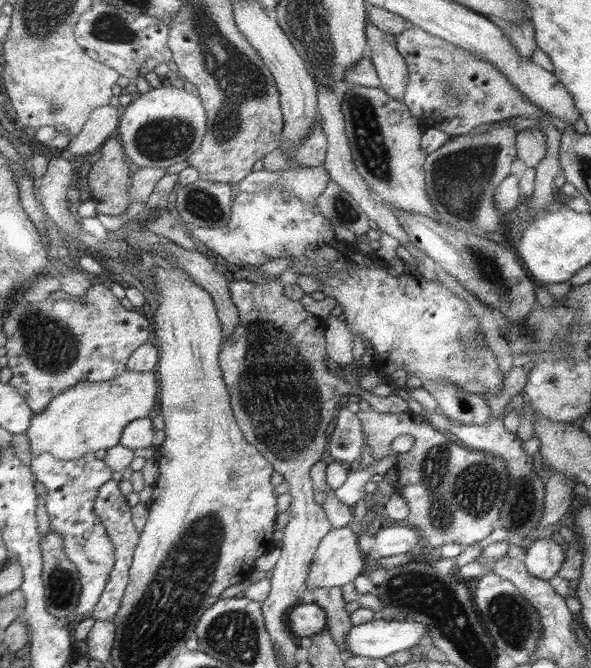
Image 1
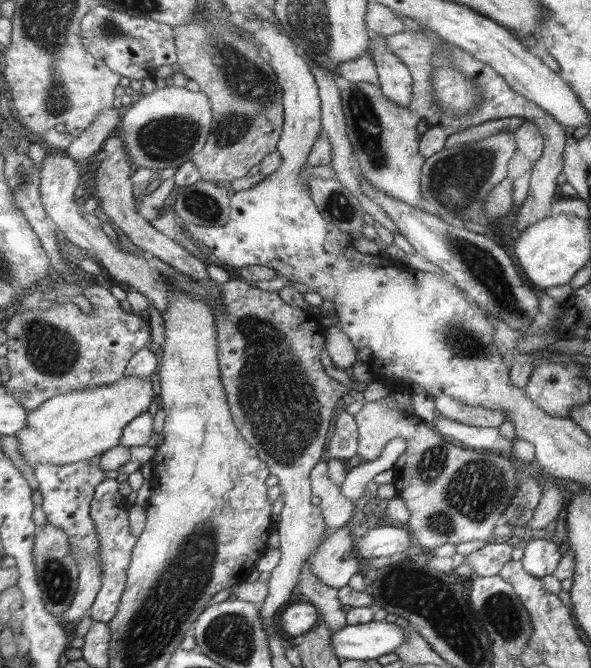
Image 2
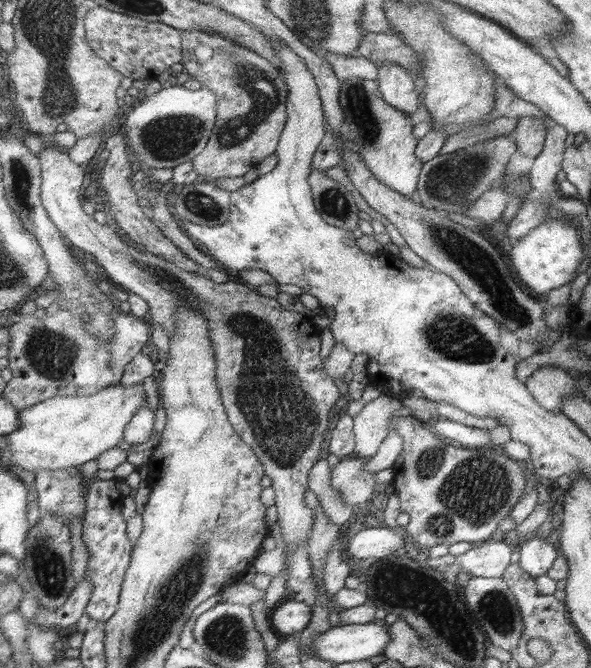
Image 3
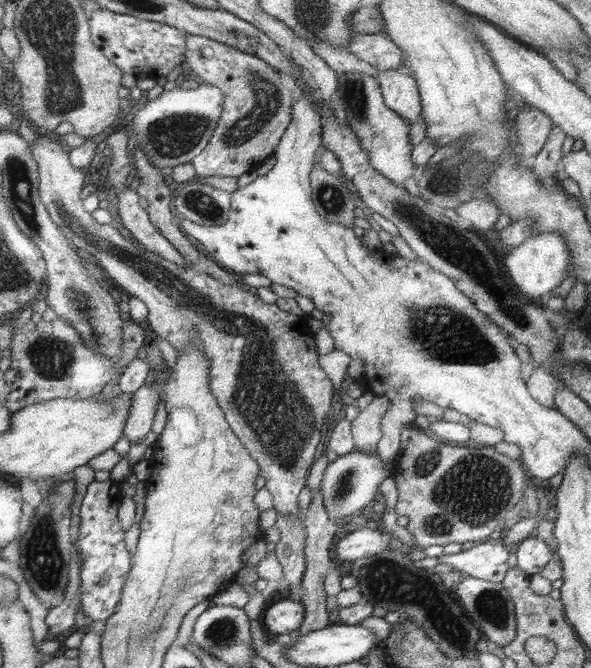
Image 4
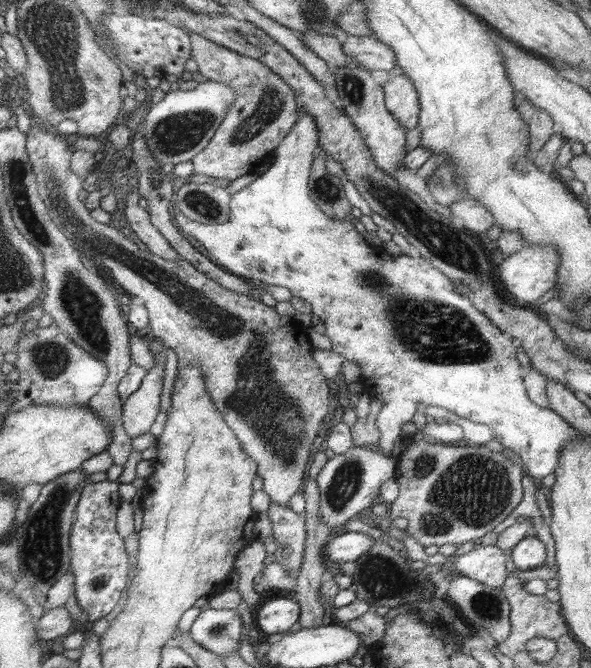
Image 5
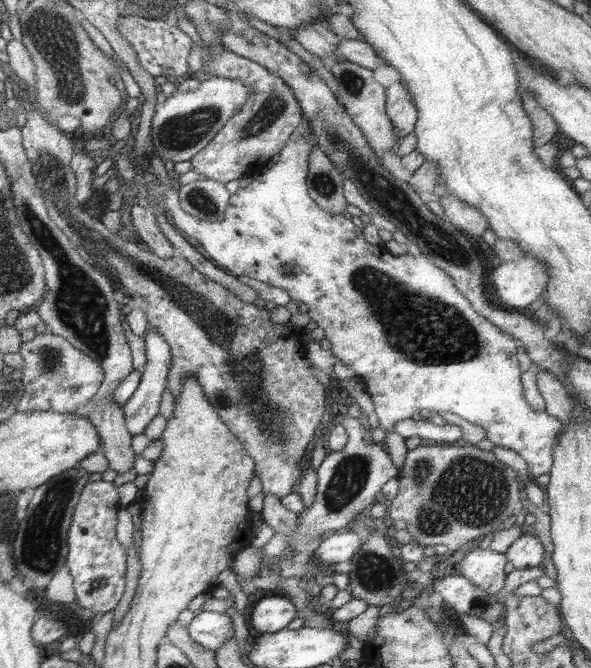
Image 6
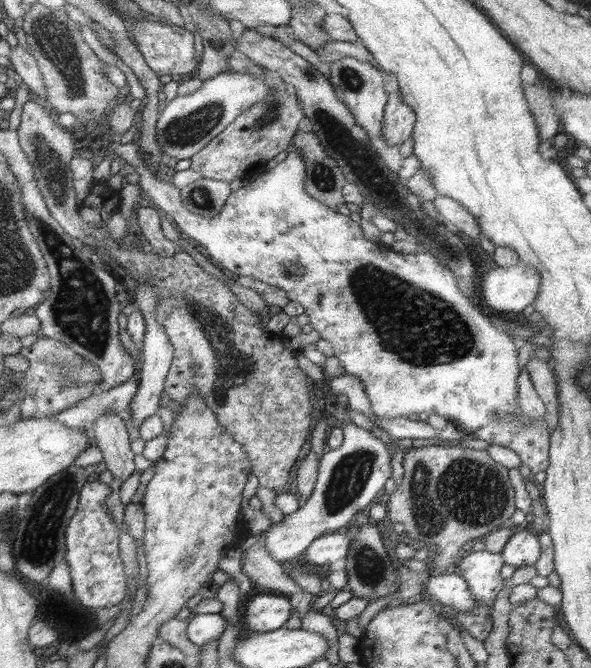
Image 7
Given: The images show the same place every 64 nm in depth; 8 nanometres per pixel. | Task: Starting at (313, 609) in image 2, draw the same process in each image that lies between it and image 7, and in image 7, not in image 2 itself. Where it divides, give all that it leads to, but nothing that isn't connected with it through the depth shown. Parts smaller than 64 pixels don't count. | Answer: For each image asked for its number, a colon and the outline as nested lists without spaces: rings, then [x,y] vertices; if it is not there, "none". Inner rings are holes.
3: [[[287,602],[281,604],[271,614],[273,626],[279,630],[283,638],[305,632],[311,626],[311,618],[313,618],[313,606],[307,602]]]
4: [[[279,600],[273,602],[271,608],[265,612],[265,624],[269,628],[269,634],[293,634],[297,632],[307,620],[307,608],[301,600]]]
5: [[[271,598],[267,604],[263,602],[261,610],[255,614],[255,624],[267,636],[293,632],[291,628],[301,620],[301,604],[293,598]]]
6: [[[271,596],[271,598],[261,598],[253,610],[251,616],[251,626],[261,632],[261,634],[277,634],[281,630],[287,630],[287,626],[299,618],[301,612],[297,612],[297,606],[289,596]]]
7: [[[259,592],[247,602],[243,618],[255,634],[267,634],[283,630],[285,622],[291,618],[291,610],[295,608],[291,608],[289,596],[269,596]]]

